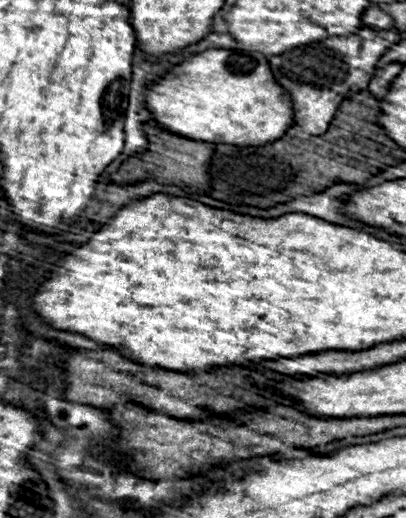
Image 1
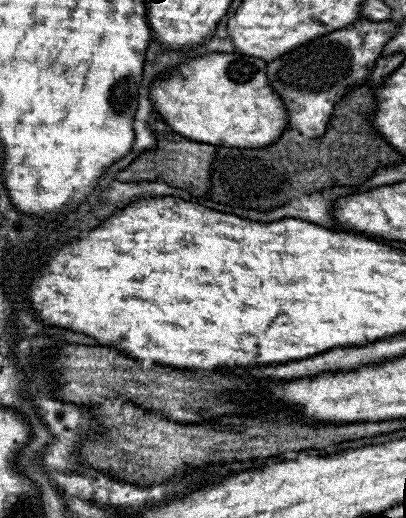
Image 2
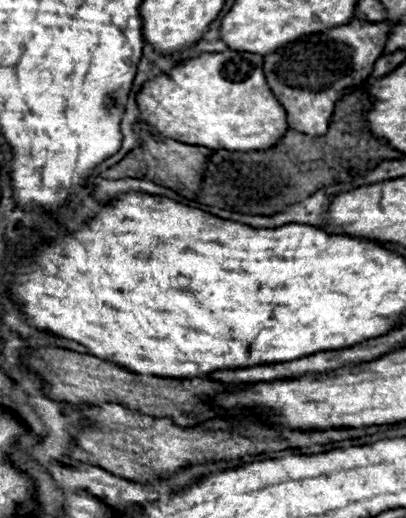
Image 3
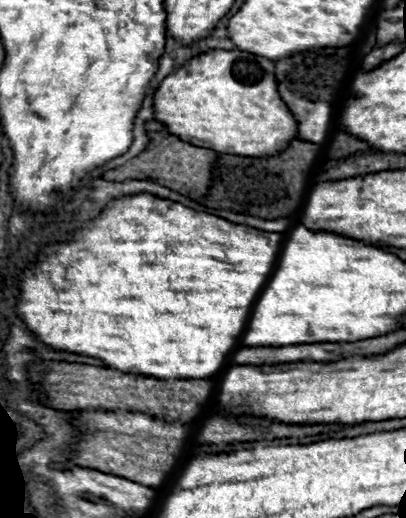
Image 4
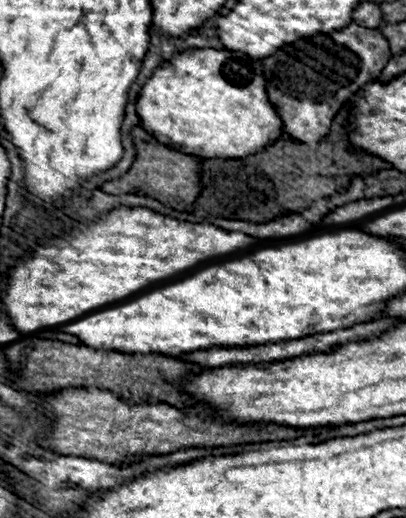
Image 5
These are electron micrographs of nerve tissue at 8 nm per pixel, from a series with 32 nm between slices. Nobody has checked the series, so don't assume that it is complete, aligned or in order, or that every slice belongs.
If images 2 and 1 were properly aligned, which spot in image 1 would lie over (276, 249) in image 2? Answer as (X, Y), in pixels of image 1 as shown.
(274, 244)

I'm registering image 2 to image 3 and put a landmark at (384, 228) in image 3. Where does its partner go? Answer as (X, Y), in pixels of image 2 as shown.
(389, 230)

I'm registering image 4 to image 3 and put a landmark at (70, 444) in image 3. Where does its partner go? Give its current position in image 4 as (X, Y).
(80, 450)

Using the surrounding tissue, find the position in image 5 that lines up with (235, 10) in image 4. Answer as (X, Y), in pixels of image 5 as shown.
(229, 10)

